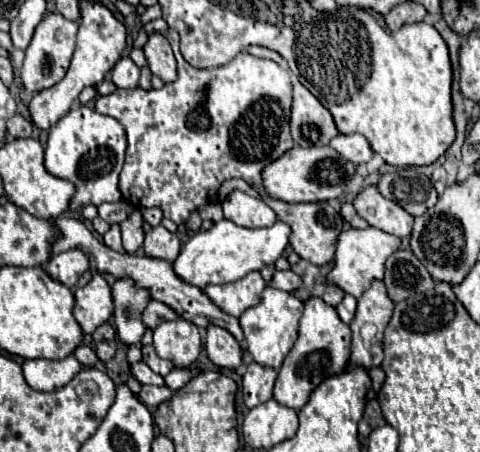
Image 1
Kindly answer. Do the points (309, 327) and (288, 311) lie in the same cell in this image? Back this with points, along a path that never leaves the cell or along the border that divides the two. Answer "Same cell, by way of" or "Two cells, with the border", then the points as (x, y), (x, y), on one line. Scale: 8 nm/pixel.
Two cells, with the border (278, 370), (283, 366), (283, 361), (287, 358), (291, 349), (295, 346), (295, 341), (298, 339), (299, 323), (303, 316), (304, 302)

